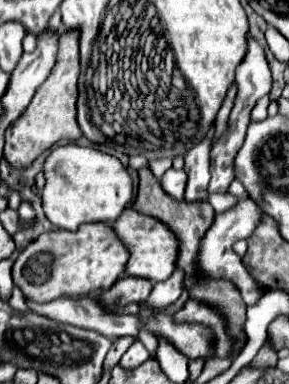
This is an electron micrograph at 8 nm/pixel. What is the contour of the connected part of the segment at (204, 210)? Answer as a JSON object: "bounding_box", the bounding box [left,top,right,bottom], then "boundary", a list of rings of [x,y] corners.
{"bounding_box":[131,166,215,274],"boundary":[[[145,166],[139,170],[139,192],[137,192],[137,198],[131,204],[131,208],[137,210],[139,214],[149,214],[153,218],[161,218],[161,222],[171,226],[171,230],[177,230],[177,238],[181,238],[181,254],[179,254],[177,266],[183,270],[189,270],[189,274],[193,274],[193,258],[197,256],[197,242],[201,240],[201,234],[205,234],[205,230],[209,230],[209,226],[213,224],[213,218],[215,218],[215,210],[211,208],[211,204],[207,200],[185,202],[185,200],[171,198],[161,188],[161,182]]]}

